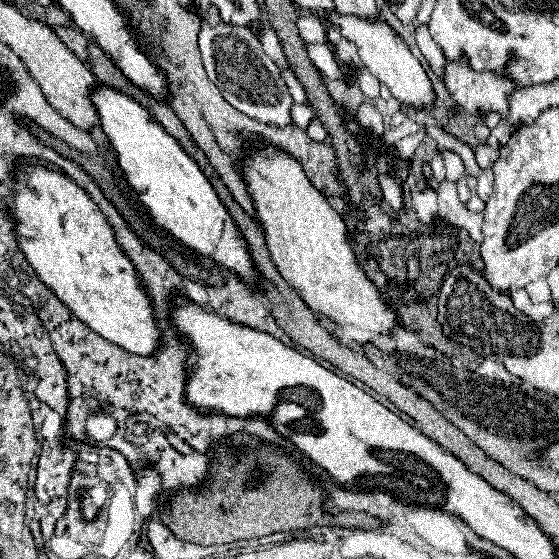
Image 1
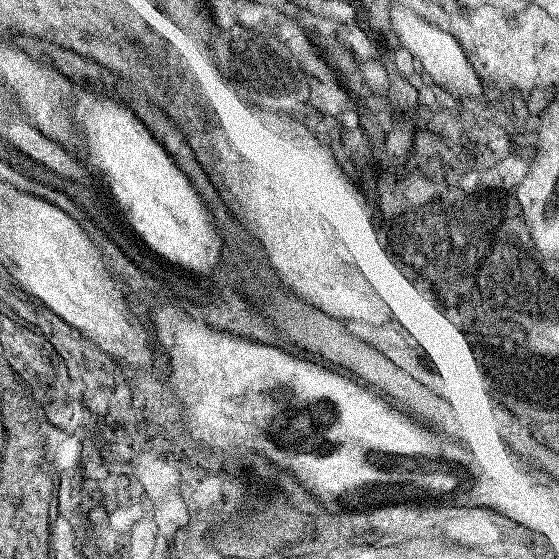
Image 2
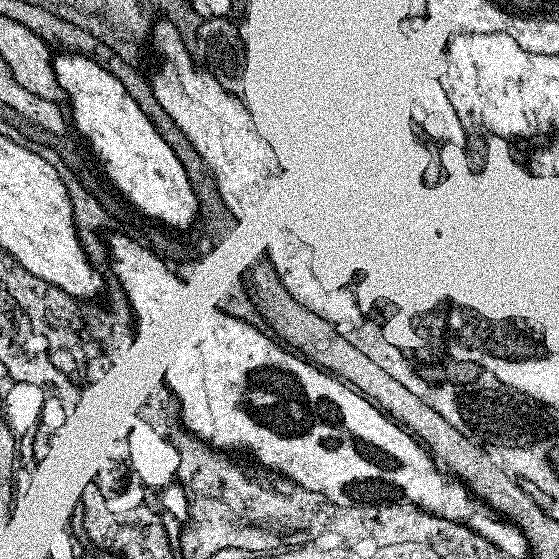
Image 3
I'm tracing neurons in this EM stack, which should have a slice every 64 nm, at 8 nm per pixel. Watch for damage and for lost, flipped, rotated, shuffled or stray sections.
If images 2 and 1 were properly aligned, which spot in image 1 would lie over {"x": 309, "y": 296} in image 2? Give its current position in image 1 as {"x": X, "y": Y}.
{"x": 294, "y": 290}

